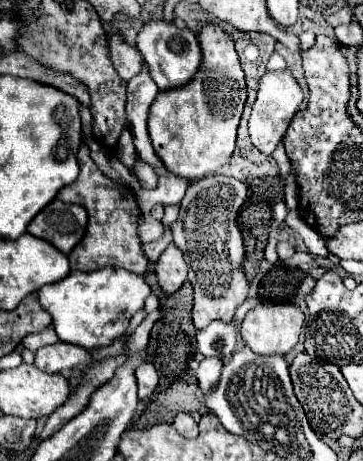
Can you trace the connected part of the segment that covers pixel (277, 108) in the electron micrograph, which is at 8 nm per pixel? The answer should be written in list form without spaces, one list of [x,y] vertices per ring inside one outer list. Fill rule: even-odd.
[[[282,71],[282,73],[264,73],[260,79],[260,87],[258,87],[258,99],[252,107],[252,115],[248,121],[248,131],[252,137],[252,143],[266,155],[270,155],[276,145],[282,141],[292,117],[296,115],[298,107],[302,103],[302,91],[296,83],[296,79],[292,77],[290,71]]]

